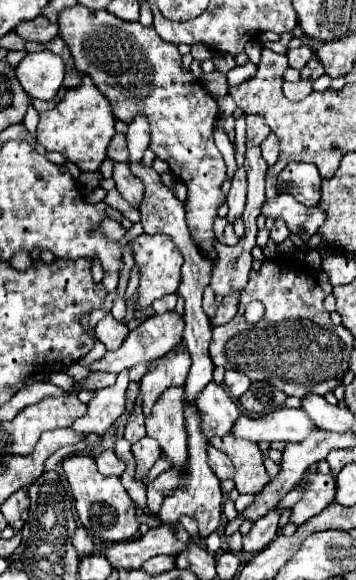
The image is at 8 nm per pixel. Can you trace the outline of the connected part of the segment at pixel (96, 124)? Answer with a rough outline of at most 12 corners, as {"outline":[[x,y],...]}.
{"outline":[[91,77],[39,115],[37,141],[99,171],[115,135]]}

